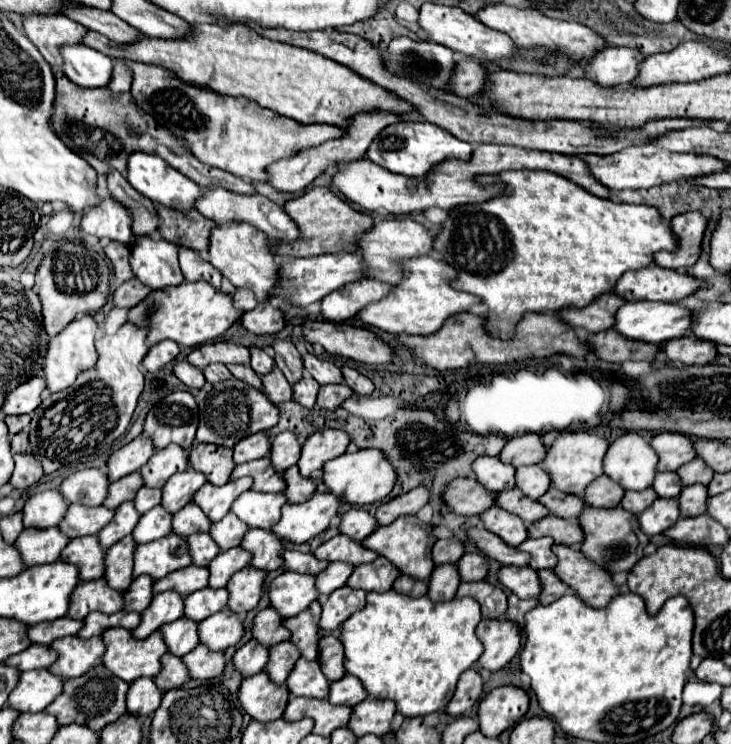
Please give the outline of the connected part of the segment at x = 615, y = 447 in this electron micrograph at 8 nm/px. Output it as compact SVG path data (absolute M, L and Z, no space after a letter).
M625 433L617 437L603 457L605 475L609 475L623 489L633 491L651 487L655 479L655 467L657 453L639 433Z

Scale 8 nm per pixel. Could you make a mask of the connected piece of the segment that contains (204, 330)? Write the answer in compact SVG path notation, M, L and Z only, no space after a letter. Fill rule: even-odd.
M195 281L171 289L153 291L147 299L143 299L129 311L129 321L149 327L147 339L151 345L173 339L183 347L197 347L205 341L221 337L241 315L243 311L233 305L233 293L223 293L207 281Z

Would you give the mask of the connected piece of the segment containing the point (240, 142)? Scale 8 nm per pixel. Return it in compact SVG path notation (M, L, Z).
M129 61L127 65L133 69L131 95L135 103L143 111L149 111L175 137L183 139L201 163L229 171L241 179L269 181L267 169L271 163L345 135L345 131L335 125L305 127L301 123L293 123L289 117L277 115L275 111L257 107L257 103L249 99L227 97L207 87L183 83L159 65Z

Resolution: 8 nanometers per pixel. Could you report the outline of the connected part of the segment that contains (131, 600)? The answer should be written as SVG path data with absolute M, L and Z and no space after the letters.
M141 575L137 579L133 579L133 583L129 585L129 589L123 593L123 601L125 601L125 611L145 611L153 599L153 593L151 593L151 585L153 585L153 579L147 577L147 575Z

